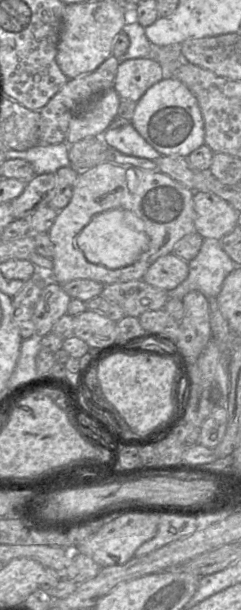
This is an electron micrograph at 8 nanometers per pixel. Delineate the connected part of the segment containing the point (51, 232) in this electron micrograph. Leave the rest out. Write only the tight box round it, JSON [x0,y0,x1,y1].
[47,160,195,285]

